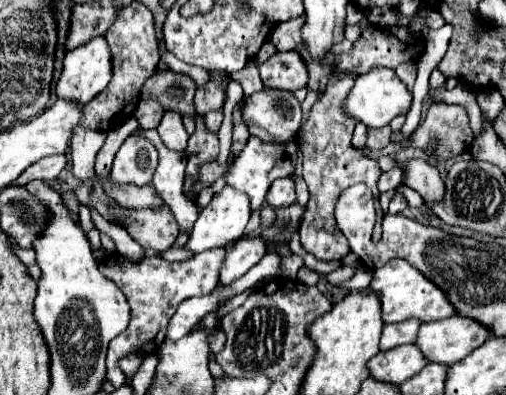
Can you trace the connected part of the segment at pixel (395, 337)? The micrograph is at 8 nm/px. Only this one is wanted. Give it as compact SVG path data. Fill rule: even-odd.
M417 319L383 325L379 349L381 351L389 351L389 349L405 345L405 343L415 343L415 333L417 333L419 325L421 325L421 321L417 321Z

